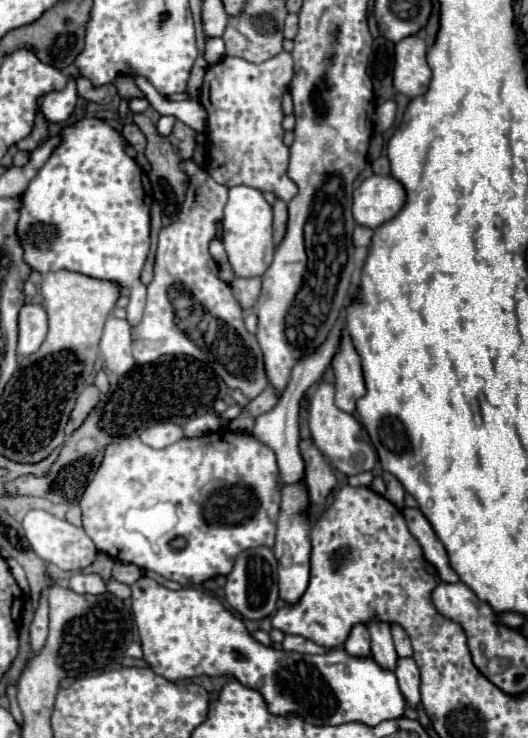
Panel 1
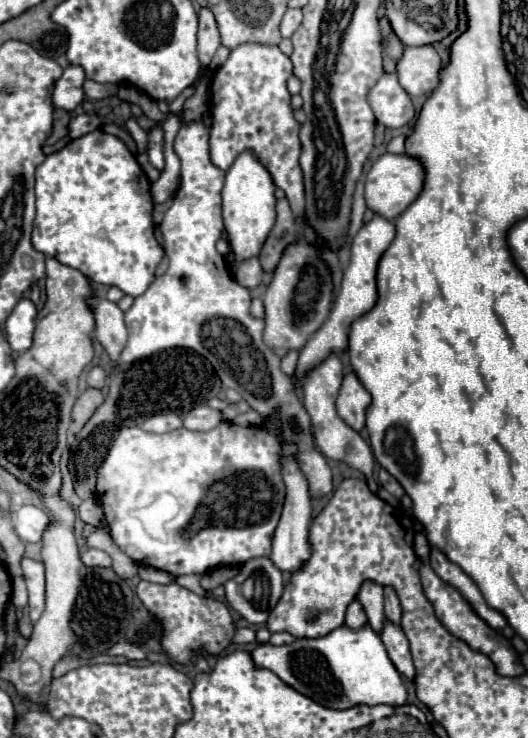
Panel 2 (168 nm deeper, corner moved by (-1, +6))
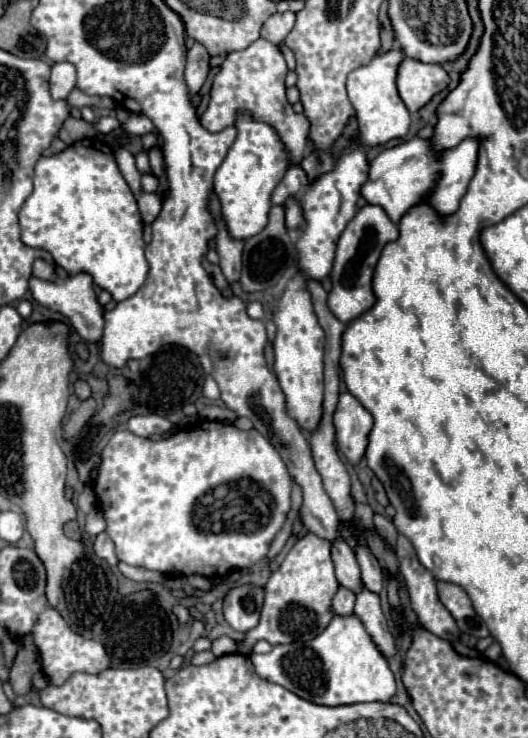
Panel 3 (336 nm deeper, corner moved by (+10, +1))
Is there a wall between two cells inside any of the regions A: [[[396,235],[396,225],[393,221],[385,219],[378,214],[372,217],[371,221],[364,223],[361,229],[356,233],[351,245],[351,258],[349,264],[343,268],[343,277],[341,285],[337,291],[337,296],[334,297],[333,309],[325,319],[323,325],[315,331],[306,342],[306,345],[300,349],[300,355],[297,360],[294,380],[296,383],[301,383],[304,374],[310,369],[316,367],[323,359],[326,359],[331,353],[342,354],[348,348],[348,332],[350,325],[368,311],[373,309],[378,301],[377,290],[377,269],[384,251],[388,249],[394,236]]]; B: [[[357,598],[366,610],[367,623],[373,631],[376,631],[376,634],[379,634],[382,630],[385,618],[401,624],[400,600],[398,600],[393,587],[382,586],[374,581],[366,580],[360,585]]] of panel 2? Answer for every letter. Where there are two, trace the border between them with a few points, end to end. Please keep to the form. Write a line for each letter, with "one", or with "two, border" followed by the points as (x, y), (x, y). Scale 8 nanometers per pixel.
A: one
B: two, border (383, 586), (382, 606), (385, 617)

